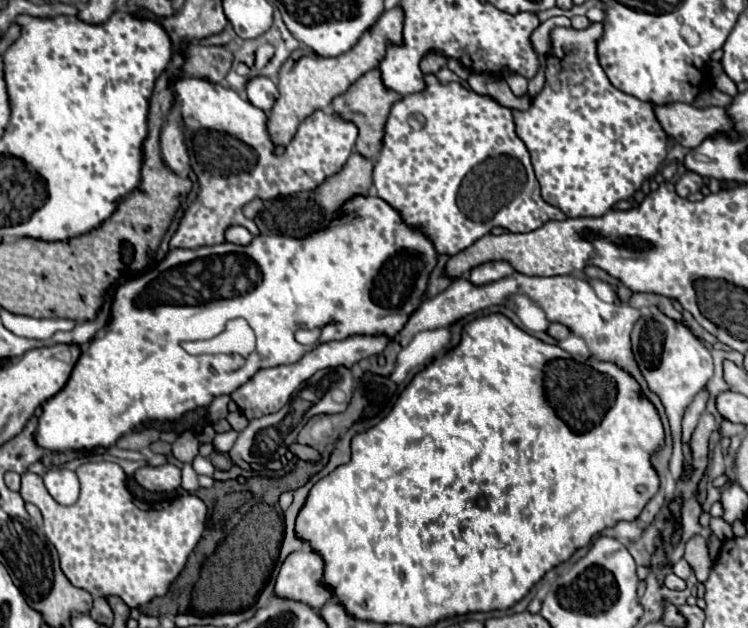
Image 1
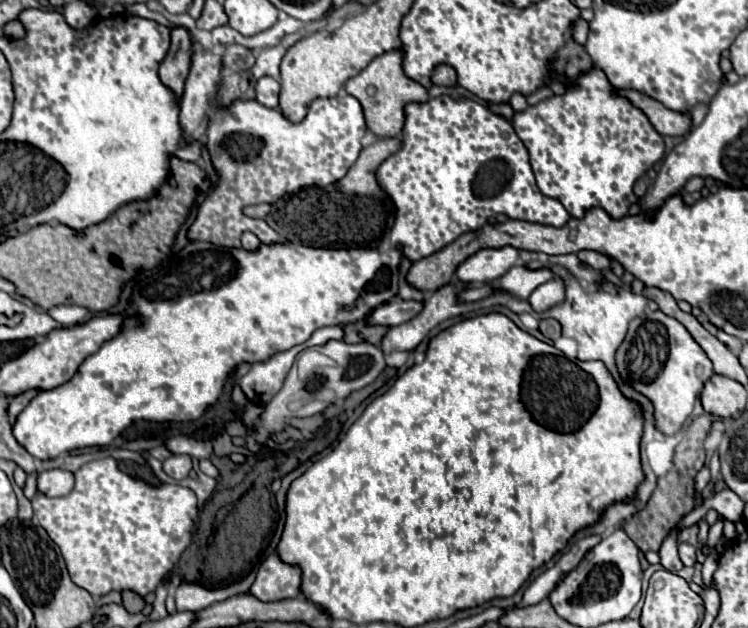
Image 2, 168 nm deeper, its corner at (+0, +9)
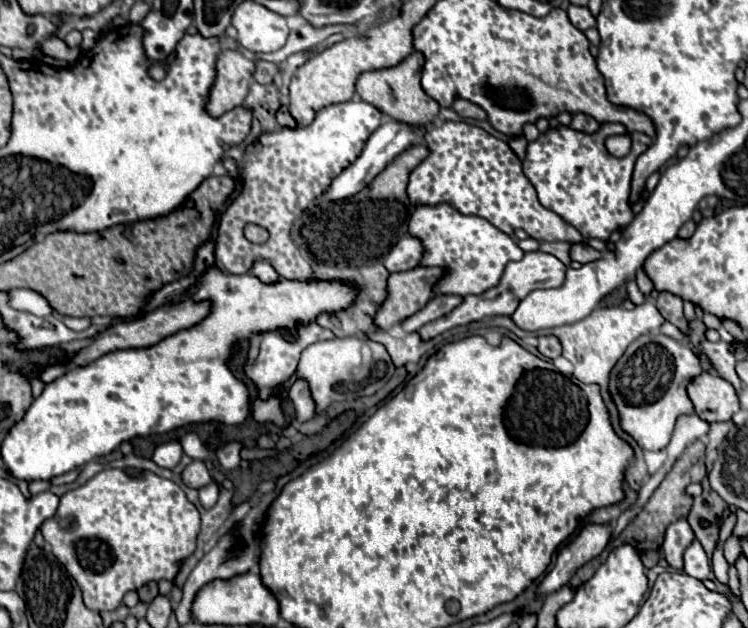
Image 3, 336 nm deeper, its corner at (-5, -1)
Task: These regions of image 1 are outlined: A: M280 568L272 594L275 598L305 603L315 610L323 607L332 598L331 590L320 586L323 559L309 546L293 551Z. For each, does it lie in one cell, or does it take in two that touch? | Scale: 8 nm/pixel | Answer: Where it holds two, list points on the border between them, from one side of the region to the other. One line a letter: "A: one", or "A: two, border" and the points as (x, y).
A: one

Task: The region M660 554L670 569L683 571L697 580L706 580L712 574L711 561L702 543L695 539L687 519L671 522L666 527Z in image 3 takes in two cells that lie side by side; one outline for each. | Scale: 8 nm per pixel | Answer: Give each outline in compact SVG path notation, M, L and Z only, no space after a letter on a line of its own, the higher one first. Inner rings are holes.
M687 519L671 522L666 527L660 554L666 558L670 569L682 571L684 551L694 539L694 531L692 531Z
M698 539L684 551L682 571L697 580L706 580L712 574L711 561Z

